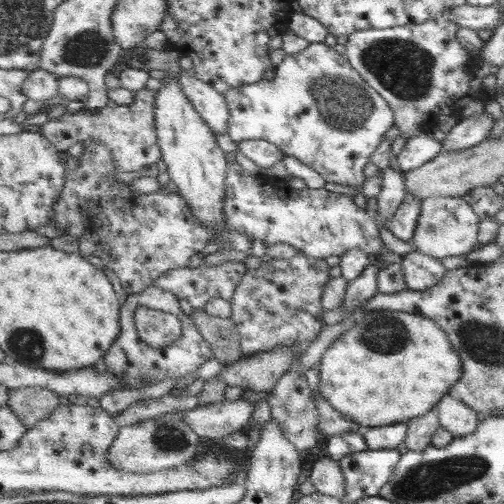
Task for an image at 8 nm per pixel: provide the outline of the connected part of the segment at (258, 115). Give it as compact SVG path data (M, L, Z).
M311 43L299 54L286 55L275 67L275 76L254 85L243 85L225 94L231 114L228 136L235 142L268 140L276 144L287 156L293 156L308 168L313 168L326 182L343 186L365 187L365 166L371 154L379 148L385 134L395 125L395 110L351 66L345 56L323 43Z

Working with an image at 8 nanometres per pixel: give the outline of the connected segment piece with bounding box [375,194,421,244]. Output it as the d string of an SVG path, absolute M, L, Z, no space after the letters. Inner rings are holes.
M408 194L403 204L397 210L393 218L383 218L377 211L379 226L384 225L395 237L411 244L411 238L415 236L417 218L421 216L421 198L415 194Z

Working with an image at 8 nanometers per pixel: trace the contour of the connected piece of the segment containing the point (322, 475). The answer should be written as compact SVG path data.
M330 457L317 460L308 478L317 492L346 501L347 482L337 461Z

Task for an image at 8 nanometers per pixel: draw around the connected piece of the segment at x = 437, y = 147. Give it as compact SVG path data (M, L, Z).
M431 134L415 135L408 139L406 147L394 158L394 162L403 171L415 170L433 160L443 150L443 143L435 140Z

